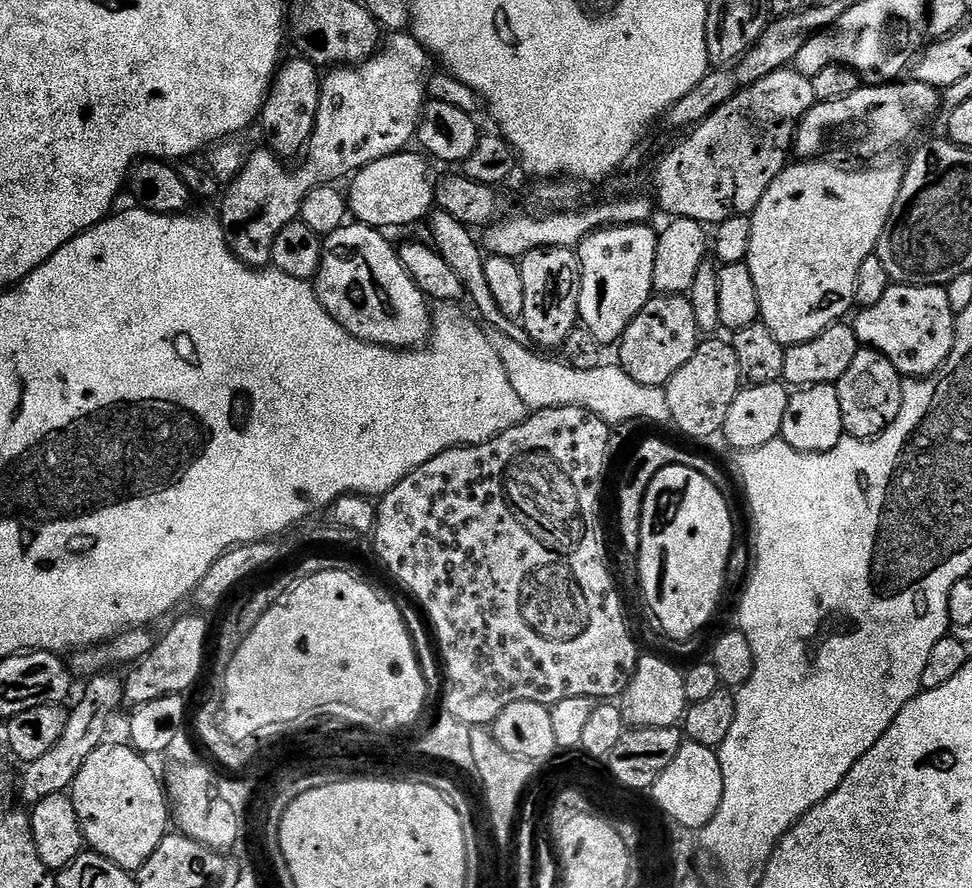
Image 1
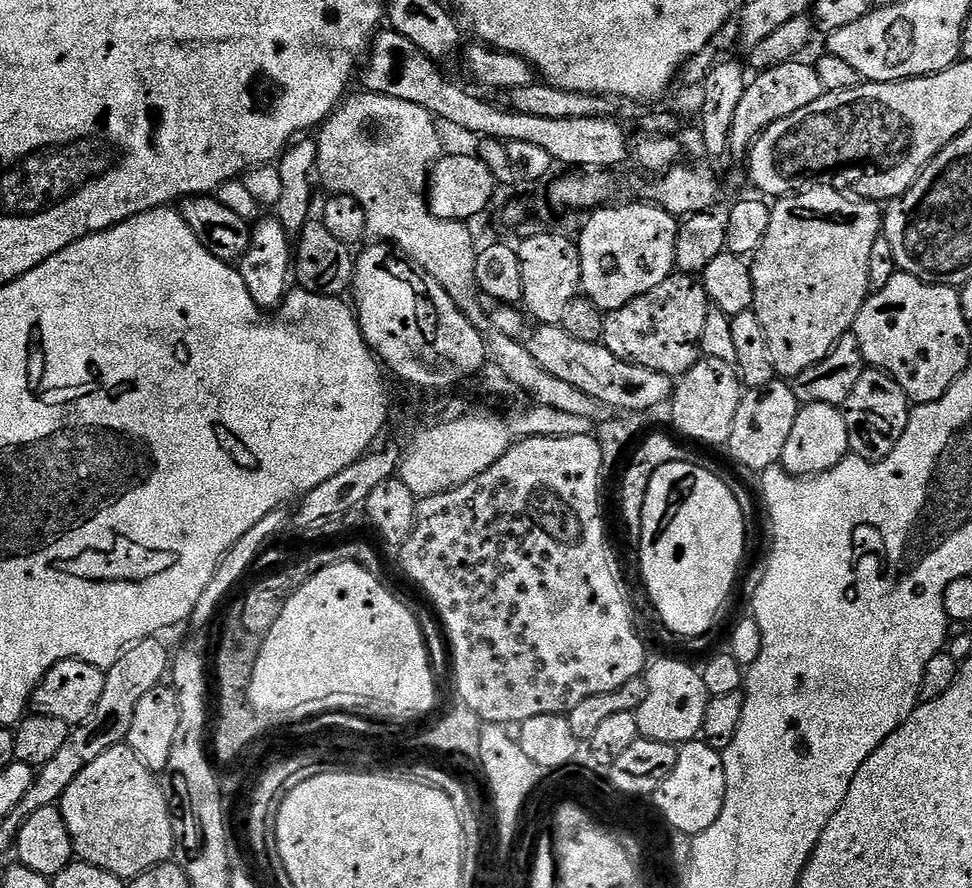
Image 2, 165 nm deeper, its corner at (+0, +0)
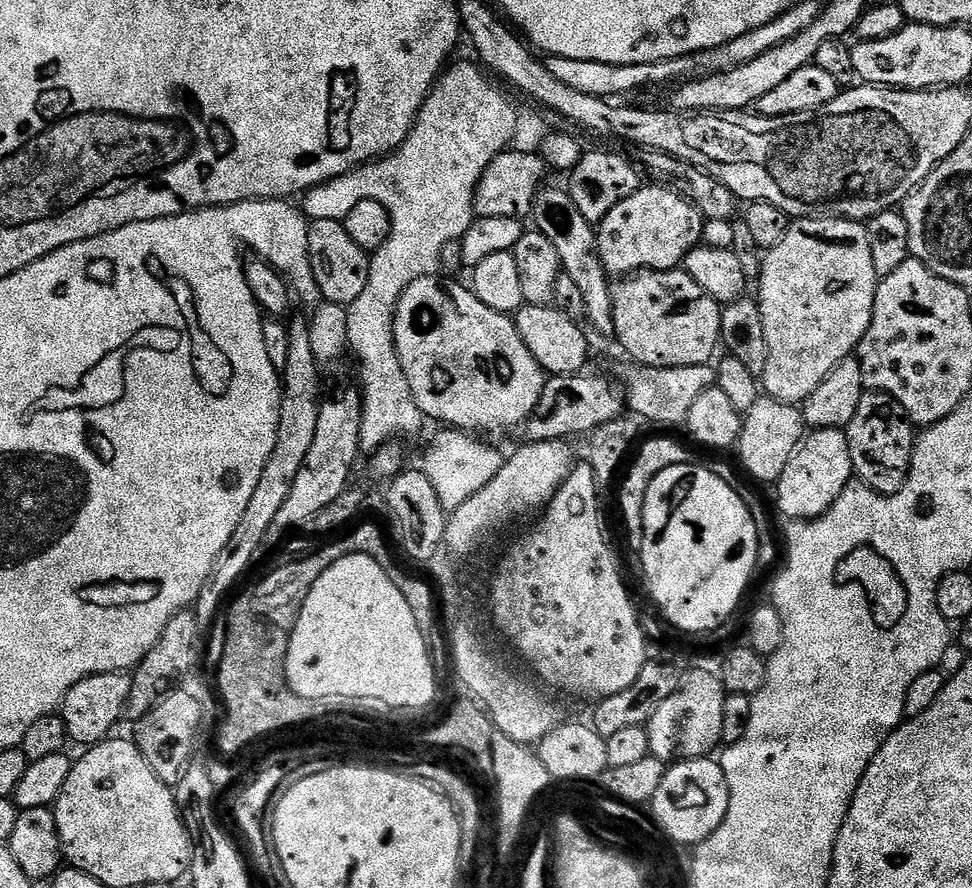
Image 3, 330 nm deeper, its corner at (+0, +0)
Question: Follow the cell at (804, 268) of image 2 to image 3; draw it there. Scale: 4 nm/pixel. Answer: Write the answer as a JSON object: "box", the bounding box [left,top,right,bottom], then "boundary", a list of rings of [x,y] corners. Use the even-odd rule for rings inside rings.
{"box":[758,216,878,406],"boundary":[[[802,216],[793,219],[789,223],[786,230],[786,238],[782,238],[782,242],[778,242],[778,246],[767,249],[763,261],[764,265],[760,271],[758,281],[758,287],[760,287],[758,303],[762,310],[762,326],[766,326],[766,350],[768,351],[768,357],[766,358],[766,370],[762,377],[762,388],[771,399],[781,400],[783,404],[800,406],[803,405],[806,398],[810,398],[810,394],[814,394],[814,390],[818,390],[818,386],[822,386],[826,374],[830,374],[830,370],[834,370],[834,366],[838,366],[838,362],[842,362],[859,349],[862,338],[872,321],[872,307],[876,301],[878,277],[874,270],[874,258],[870,258],[868,229],[861,221],[846,220],[839,216]]]}

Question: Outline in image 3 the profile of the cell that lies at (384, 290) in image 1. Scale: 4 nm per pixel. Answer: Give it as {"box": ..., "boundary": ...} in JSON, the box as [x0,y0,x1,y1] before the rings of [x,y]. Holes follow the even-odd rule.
{"box":[392,274,546,436],"boundary":[[[420,274],[411,282],[407,290],[400,296],[400,300],[394,309],[394,319],[392,321],[392,337],[396,339],[396,349],[398,350],[398,358],[402,362],[402,370],[406,370],[406,382],[410,382],[410,390],[412,397],[420,411],[424,413],[429,421],[441,420],[441,425],[451,426],[456,430],[463,430],[468,434],[484,434],[480,432],[489,432],[492,436],[504,436],[507,432],[519,429],[528,423],[533,412],[536,411],[540,395],[544,389],[544,381],[546,373],[541,368],[540,363],[532,357],[530,350],[526,346],[526,342],[522,342],[522,338],[516,329],[515,319],[511,315],[499,312],[498,310],[490,310],[490,306],[486,306],[472,293],[471,287],[455,284],[452,280],[443,280],[437,274]]]}

